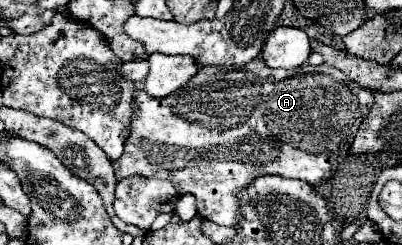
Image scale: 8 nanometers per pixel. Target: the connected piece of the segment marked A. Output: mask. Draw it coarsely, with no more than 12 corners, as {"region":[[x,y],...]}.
{"region":[[262,57],[134,99],[118,181],[238,223],[258,175],[330,181],[374,103]]}

